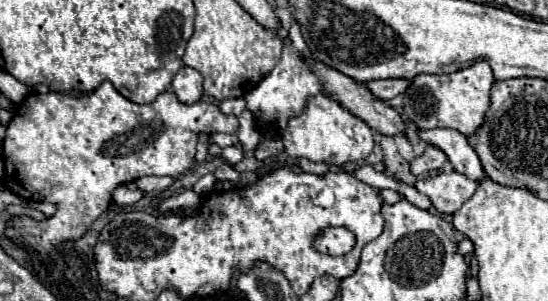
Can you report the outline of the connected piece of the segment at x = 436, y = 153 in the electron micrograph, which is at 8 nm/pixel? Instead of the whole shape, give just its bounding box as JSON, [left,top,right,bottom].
[411,145,447,175]

